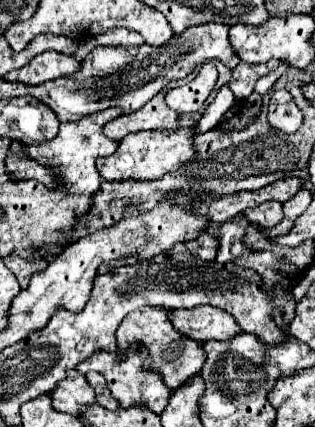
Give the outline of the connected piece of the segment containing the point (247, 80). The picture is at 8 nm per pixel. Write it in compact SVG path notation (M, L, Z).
M270 60L264 64L246 64L240 62L234 70L232 70L232 80L230 80L230 90L234 92L234 96L238 100L248 98L254 90L254 84L258 78L270 74L272 70L276 70L280 66L278 60Z

